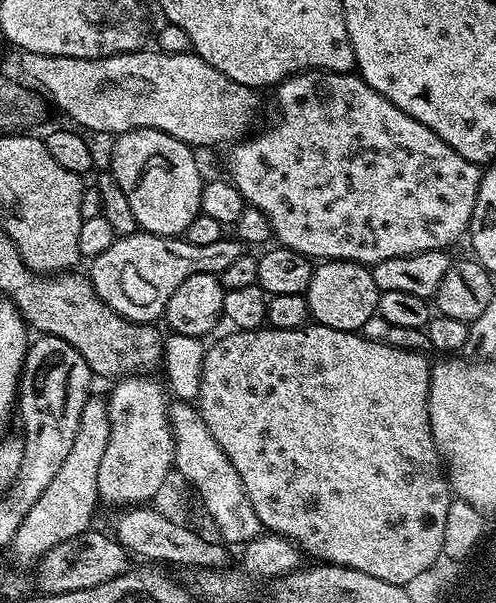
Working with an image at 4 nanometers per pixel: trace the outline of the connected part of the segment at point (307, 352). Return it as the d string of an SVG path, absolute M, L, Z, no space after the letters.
M306 325L299 329L290 331L275 331L272 329L258 329L255 331L234 330L233 335L225 335L213 348L211 346L205 352L205 360L202 362L201 390L198 394L199 410L207 428L214 435L218 442L219 449L226 454L235 467L236 473L242 479L243 489L246 490L246 497L250 499L251 507L255 515L259 517L262 528L266 532L282 535L284 539L292 539L302 552L315 555L316 560L324 561L326 564L337 564L339 566L350 567L359 570L360 573L370 574L381 581L404 585L411 581L411 577L419 577L423 569L427 569L432 563L436 563L442 558L443 552L443 529L447 526L447 509L451 502L451 488L447 478L447 472L443 466L443 460L438 452L437 443L433 439L433 430L429 424L429 372L431 370L430 360L425 360L423 356L416 355L413 351L400 351L397 347L388 347L385 343L376 343L373 339L364 339L364 334L352 331L336 331L330 327L320 325Z

